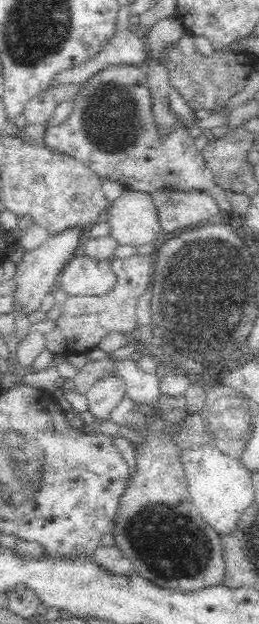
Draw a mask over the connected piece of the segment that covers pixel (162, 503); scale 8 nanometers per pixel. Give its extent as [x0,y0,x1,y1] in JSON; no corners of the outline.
[111,402,225,593]

